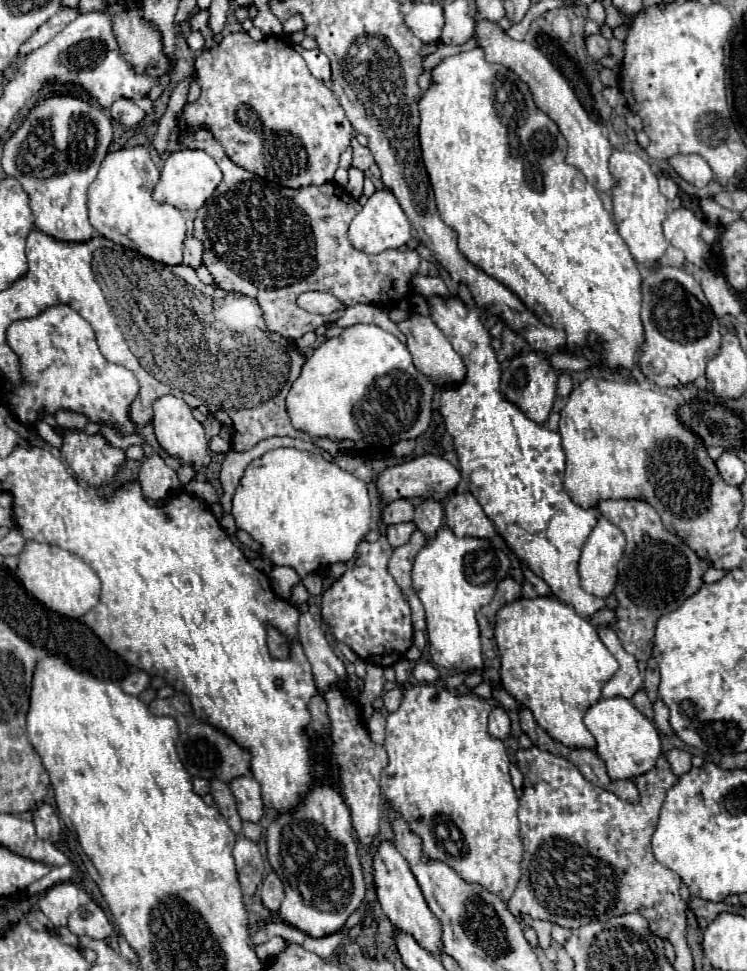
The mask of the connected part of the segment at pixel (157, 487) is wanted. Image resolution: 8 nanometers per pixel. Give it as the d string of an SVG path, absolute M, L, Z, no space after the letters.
M158 455L144 459L138 481L142 485L144 497L152 499L152 501L162 501L162 499L172 497L178 491L182 491L182 483L178 481L176 471L170 469L164 463L164 459Z

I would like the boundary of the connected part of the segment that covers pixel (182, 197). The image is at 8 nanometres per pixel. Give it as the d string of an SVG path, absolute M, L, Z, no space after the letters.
M180 149L180 151L170 153L170 157L166 159L152 197L154 201L174 205L176 209L196 211L206 203L206 199L212 195L212 191L218 187L220 181L222 181L222 171L218 169L218 165L214 163L214 159L208 153Z

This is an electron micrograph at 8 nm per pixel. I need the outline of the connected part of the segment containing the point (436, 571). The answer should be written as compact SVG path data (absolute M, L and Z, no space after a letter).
M442 527L434 539L416 555L412 569L412 585L426 609L428 651L438 667L446 669L482 669L482 647L476 611L488 605L498 583L508 575L510 561L496 551L486 539L456 537L448 527Z

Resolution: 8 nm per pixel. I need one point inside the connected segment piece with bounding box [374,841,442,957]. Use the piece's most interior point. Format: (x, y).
(401, 898)

